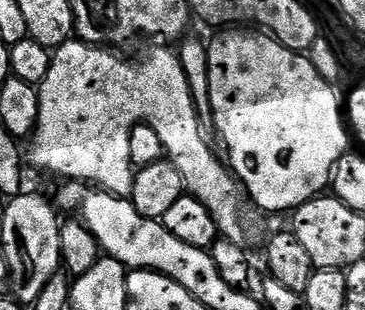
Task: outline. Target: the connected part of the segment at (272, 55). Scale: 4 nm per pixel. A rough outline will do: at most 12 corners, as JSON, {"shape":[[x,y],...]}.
{"shape":[[262,31],[208,41],[212,124],[266,213],[348,152],[335,86]]}

